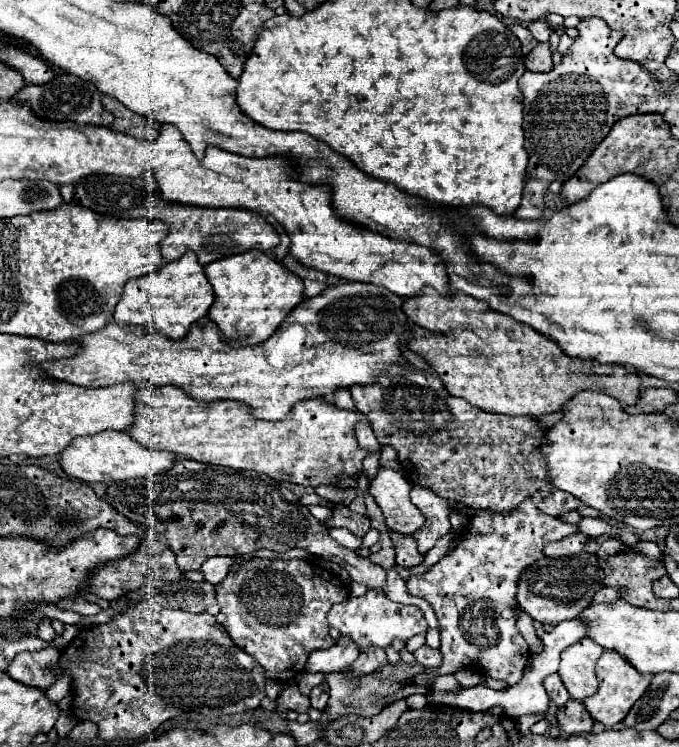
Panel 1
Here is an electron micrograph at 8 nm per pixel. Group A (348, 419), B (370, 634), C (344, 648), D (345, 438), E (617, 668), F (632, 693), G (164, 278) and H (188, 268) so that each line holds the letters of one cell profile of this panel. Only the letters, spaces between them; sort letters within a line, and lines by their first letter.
A D
B
C
E F
G H

